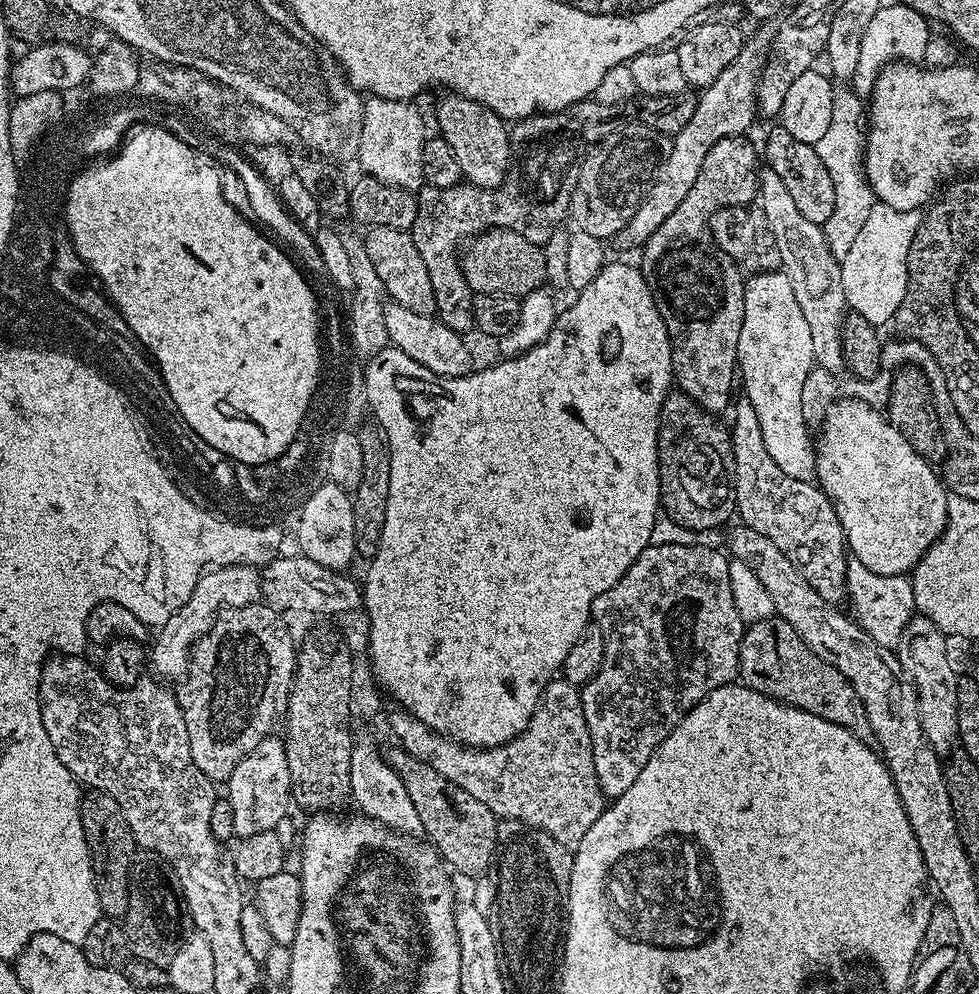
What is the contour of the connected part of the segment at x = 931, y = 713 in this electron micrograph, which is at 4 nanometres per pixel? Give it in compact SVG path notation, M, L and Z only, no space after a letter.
M917 614L912 617L906 630L902 630L902 638L894 649L896 657L900 659L900 665L916 689L922 734L926 734L930 746L939 754L951 753L958 740L958 672L952 669L952 660L948 657L948 644L949 641L930 618Z

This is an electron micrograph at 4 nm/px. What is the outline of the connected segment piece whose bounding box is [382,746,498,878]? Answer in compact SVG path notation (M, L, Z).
M393 746L384 748L384 761L396 771L398 778L402 778L402 786L406 786L406 794L410 794L410 802L414 802L414 810L418 810L420 827L433 848L440 853L443 863L453 873L461 872L464 876L480 878L484 872L493 867L497 859L496 825L498 817L478 798L466 794L462 786L454 786L433 766L412 757L406 749Z

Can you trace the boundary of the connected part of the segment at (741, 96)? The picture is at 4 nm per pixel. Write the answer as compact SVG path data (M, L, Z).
M764 22L757 28L760 29L753 36L749 35L742 50L738 50L738 58L734 58L734 62L730 62L730 66L726 66L726 70L722 70L722 74L718 74L718 78L699 93L694 114L690 114L690 118L679 125L680 133L673 138L672 149L669 152L667 149L666 155L661 159L660 168L656 171L656 177L644 200L638 210L634 210L634 218L630 218L628 225L620 231L619 243L643 246L650 234L654 234L654 230L658 230L658 226L662 226L662 222L666 222L666 218L670 218L670 214L674 214L674 210L682 206L682 198L690 194L690 186L694 186L694 181L698 179L702 161L706 154L710 154L710 146L714 146L714 142L722 142L722 138L744 136L752 119L757 119L756 87L770 46L774 42L777 25Z

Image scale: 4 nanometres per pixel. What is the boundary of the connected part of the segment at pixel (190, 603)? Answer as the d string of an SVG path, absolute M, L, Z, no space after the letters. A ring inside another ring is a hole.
M223 564L221 568L209 568L198 578L198 586L194 586L194 594L186 598L186 606L174 613L165 624L159 625L160 632L151 641L150 668L160 678L188 675L188 658L192 645L216 625L218 614L225 610L241 608L247 604L257 603L262 596L262 576L251 564ZM160 675L160 676L159 676Z

